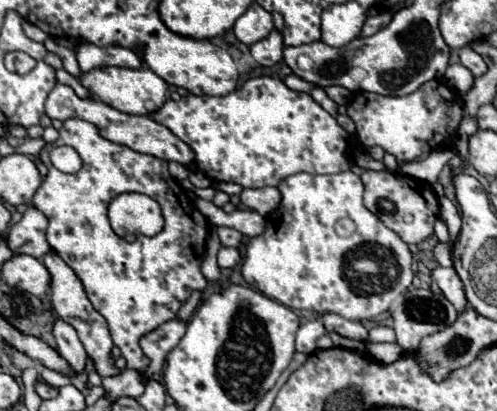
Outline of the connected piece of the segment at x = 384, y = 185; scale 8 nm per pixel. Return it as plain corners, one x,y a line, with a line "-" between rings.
364,170
360,178
364,182
364,206
390,230
394,230
406,244
420,244
434,232
434,222
438,220
440,208
430,184
404,174
374,170

